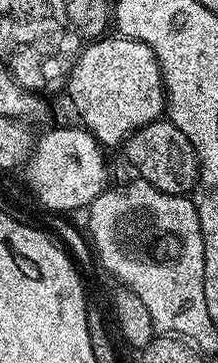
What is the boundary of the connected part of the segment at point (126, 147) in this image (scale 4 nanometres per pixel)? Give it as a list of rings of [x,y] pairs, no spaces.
[[[167,118],[151,122],[137,132],[132,132],[123,145],[123,151],[130,166],[137,171],[134,173],[151,186],[155,186],[155,190],[163,190],[163,194],[183,196],[192,193],[197,185],[197,152],[191,142],[187,142],[183,130],[176,128]]]

